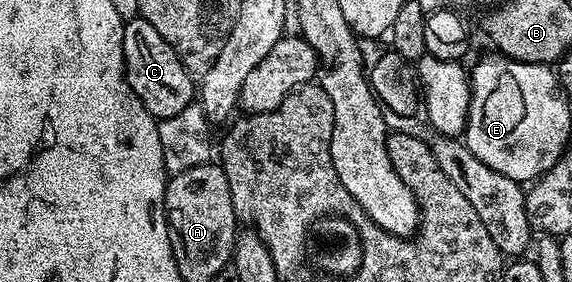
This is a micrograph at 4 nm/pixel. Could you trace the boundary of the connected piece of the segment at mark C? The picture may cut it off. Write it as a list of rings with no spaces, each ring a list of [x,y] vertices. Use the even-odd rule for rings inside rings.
[[[142,17],[127,19],[124,23],[124,76],[138,100],[152,117],[161,120],[176,116],[194,102],[194,78],[182,64],[182,60],[158,36],[154,24]]]

